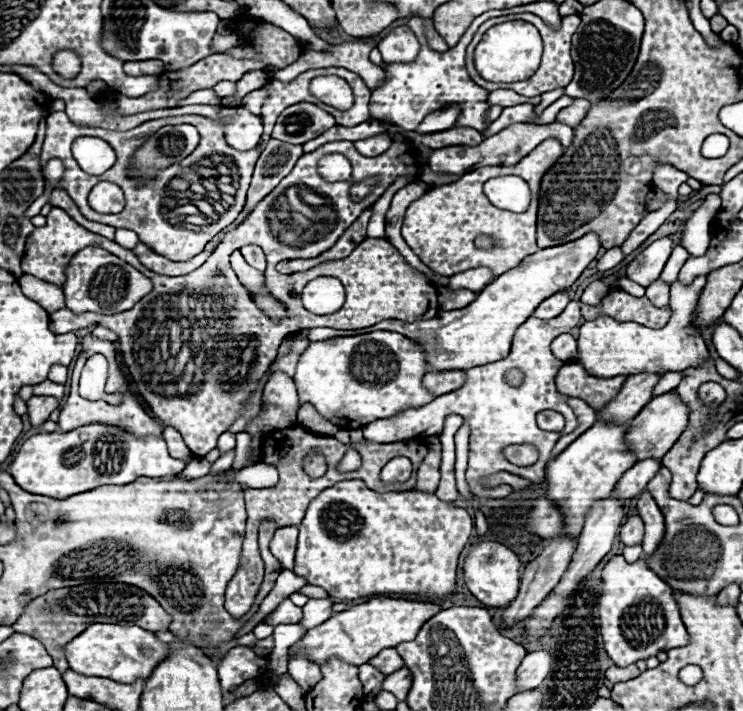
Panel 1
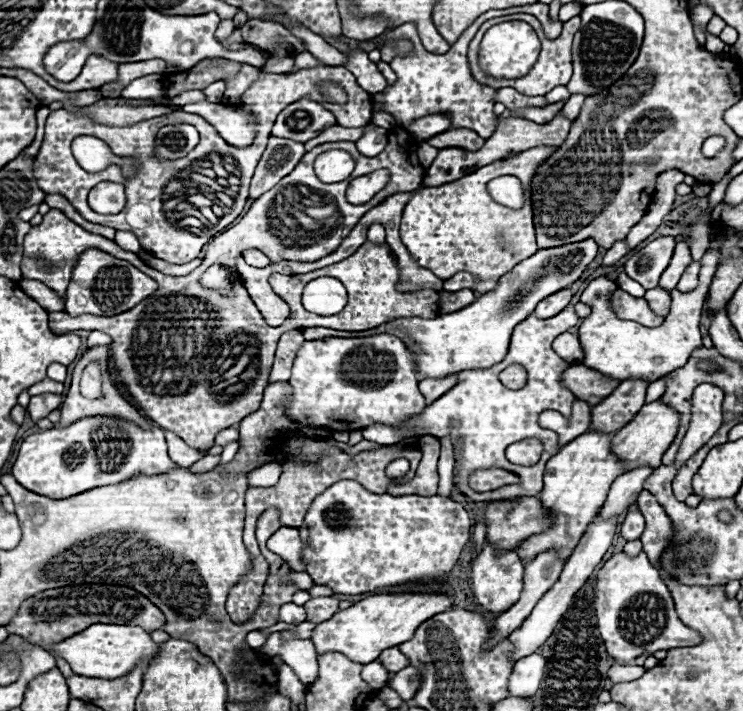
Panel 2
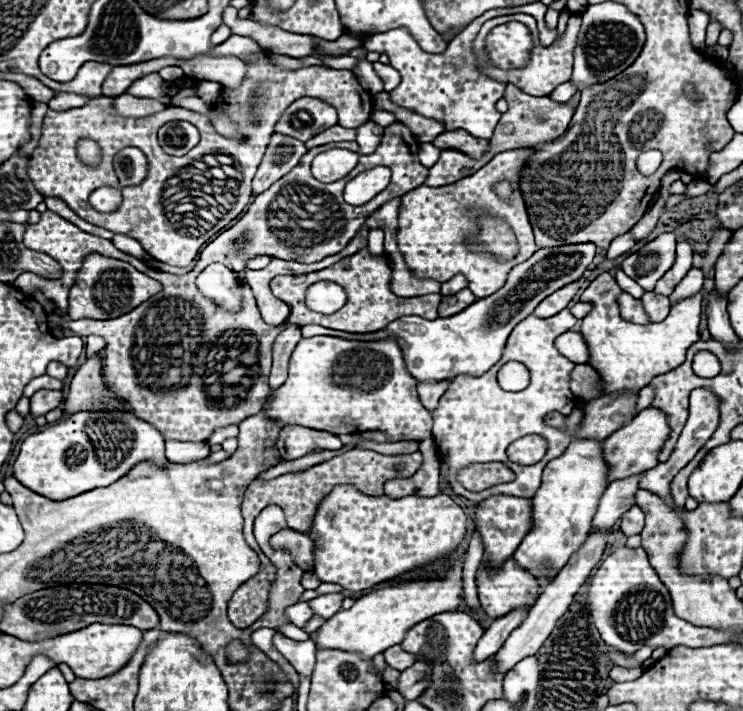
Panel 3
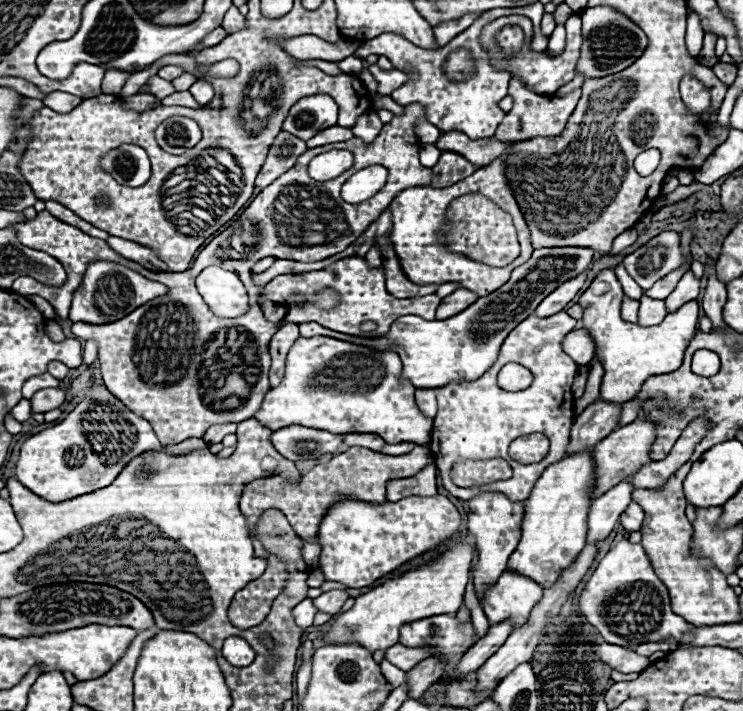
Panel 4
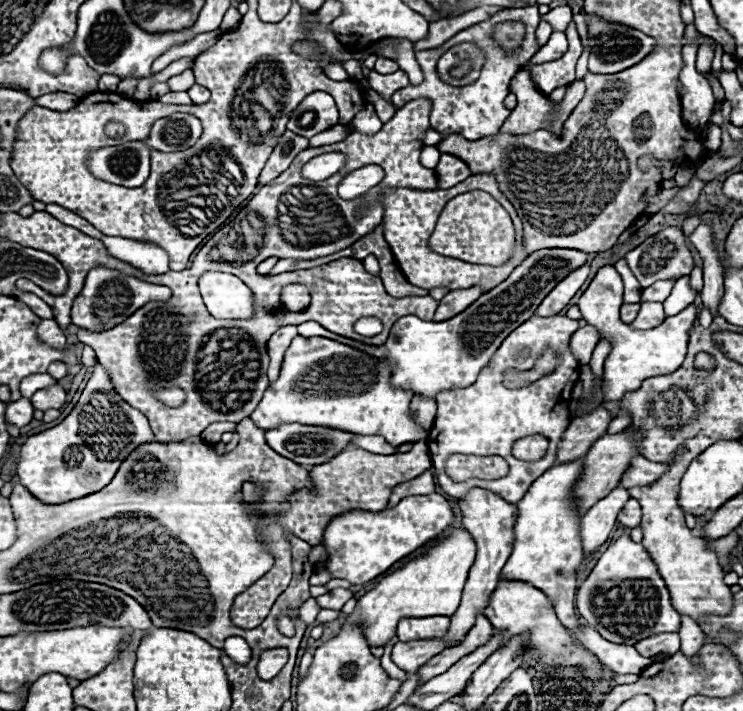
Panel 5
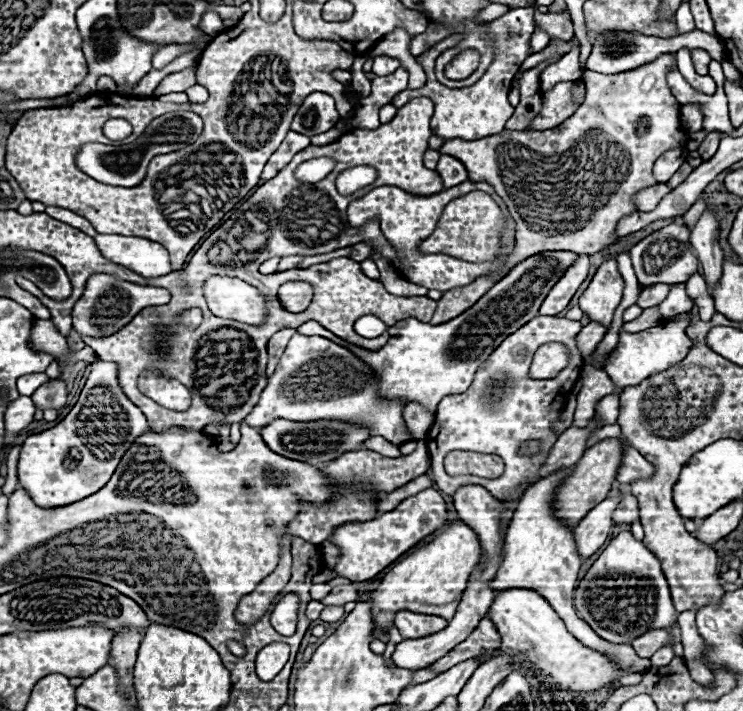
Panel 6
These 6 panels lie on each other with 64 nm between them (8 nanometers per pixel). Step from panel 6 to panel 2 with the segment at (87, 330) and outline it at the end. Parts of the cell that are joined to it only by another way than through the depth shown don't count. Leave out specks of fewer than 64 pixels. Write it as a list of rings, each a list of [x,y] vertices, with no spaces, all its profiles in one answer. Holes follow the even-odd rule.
[[[88,248],[86,252],[80,254],[76,266],[72,268],[72,280],[66,288],[66,312],[72,316],[80,316],[80,314],[116,316],[134,308],[156,288],[158,284],[152,278],[142,274],[126,260],[114,258],[96,248]]]

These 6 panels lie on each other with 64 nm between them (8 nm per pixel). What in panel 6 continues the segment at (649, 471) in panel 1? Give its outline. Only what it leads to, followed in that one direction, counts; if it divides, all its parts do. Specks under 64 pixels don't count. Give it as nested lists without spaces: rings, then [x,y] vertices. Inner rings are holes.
[[[622,494],[602,500],[574,528],[574,538],[582,558],[590,558],[608,540],[610,528],[614,526],[612,514],[614,514],[614,508],[618,508],[620,500],[622,500]]]

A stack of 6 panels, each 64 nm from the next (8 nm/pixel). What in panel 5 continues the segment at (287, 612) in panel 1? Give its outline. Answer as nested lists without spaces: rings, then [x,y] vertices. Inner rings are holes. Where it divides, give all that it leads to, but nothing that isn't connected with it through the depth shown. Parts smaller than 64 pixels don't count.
[[[308,598],[300,608],[298,608],[298,618],[304,624],[314,624],[316,622],[316,614],[318,614],[318,604],[314,598]]]

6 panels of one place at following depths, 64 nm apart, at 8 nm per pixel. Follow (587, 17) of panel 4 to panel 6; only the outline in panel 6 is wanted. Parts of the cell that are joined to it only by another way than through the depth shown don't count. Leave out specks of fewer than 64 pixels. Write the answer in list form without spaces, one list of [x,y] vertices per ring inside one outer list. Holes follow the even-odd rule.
[[[694,30],[690,34],[680,34],[680,36],[668,38],[668,40],[656,38],[656,36],[644,36],[638,32],[602,32],[592,38],[592,54],[588,58],[586,68],[600,72],[600,74],[620,74],[620,72],[634,70],[642,64],[648,64],[664,52],[678,52],[680,48],[704,48],[714,60],[724,58],[724,44],[720,40],[716,40],[716,36],[710,36],[710,34],[704,34],[698,30]]]

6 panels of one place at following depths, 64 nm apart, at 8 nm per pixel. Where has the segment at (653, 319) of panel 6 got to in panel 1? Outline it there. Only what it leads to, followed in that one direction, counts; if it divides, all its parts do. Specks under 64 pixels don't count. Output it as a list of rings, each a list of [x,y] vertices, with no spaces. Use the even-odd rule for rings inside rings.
[[[656,280],[654,284],[646,286],[646,296],[654,302],[654,306],[662,308],[668,304],[668,284],[664,280]]]

